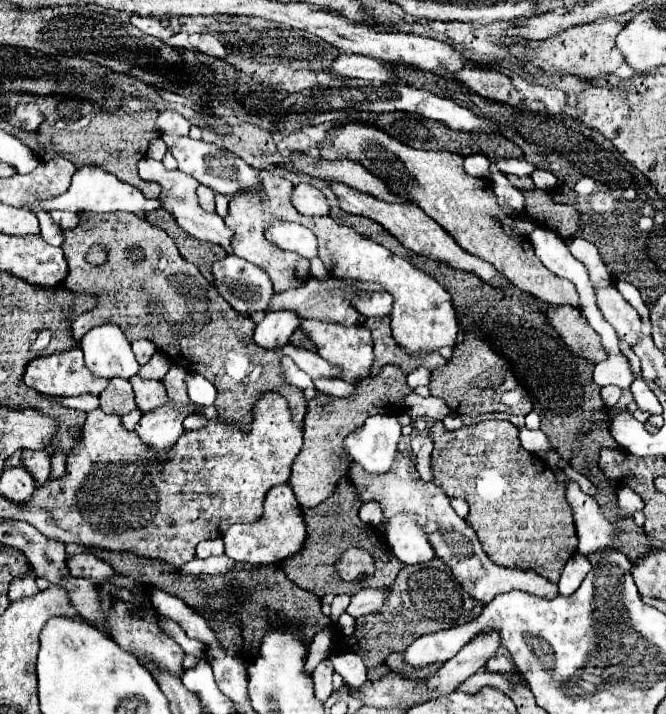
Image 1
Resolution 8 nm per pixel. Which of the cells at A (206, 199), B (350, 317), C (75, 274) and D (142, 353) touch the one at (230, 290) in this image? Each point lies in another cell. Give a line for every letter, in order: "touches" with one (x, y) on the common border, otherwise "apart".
A: apart
B: touches (270, 301)
C: touches (227, 302)
D: apart

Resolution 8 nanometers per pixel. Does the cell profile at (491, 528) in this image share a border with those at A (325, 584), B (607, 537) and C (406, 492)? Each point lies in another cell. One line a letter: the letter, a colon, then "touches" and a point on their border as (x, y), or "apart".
A: apart
B: touches (564, 490)
C: touches (504, 565)

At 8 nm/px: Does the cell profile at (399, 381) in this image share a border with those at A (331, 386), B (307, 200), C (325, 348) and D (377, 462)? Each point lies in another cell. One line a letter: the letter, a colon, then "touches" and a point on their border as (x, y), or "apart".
A: touches (344, 396)
B: apart
C: touches (362, 379)
D: touches (360, 427)

